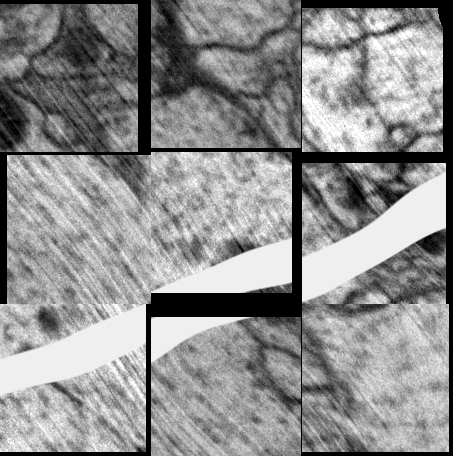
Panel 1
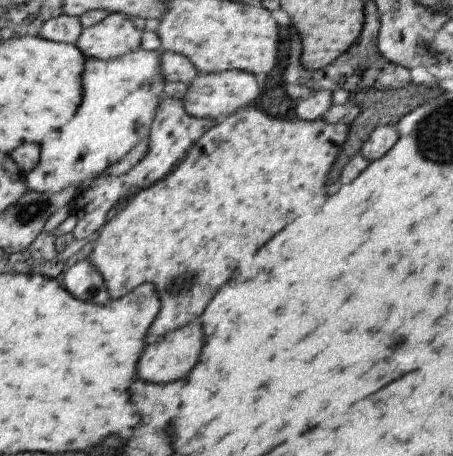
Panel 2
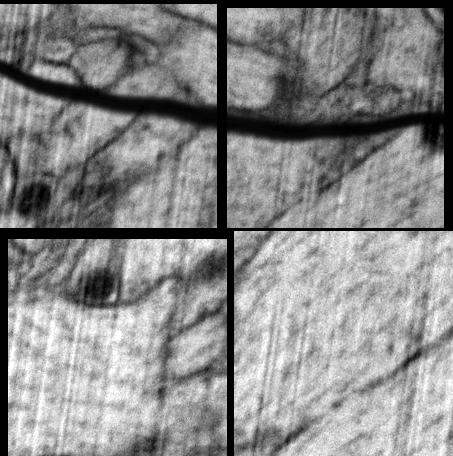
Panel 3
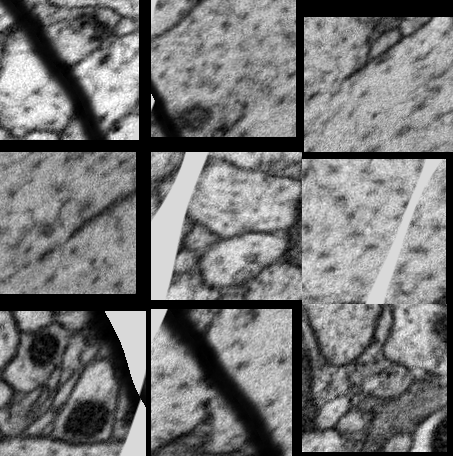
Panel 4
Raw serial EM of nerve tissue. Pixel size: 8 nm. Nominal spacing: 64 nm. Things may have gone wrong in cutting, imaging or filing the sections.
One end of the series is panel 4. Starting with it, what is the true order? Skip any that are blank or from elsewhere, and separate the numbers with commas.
4, 3, 2, 1

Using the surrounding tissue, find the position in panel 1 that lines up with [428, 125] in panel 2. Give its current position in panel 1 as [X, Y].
[7, 111]

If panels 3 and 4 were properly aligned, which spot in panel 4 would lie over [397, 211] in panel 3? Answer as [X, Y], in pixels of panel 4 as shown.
[411, 102]

